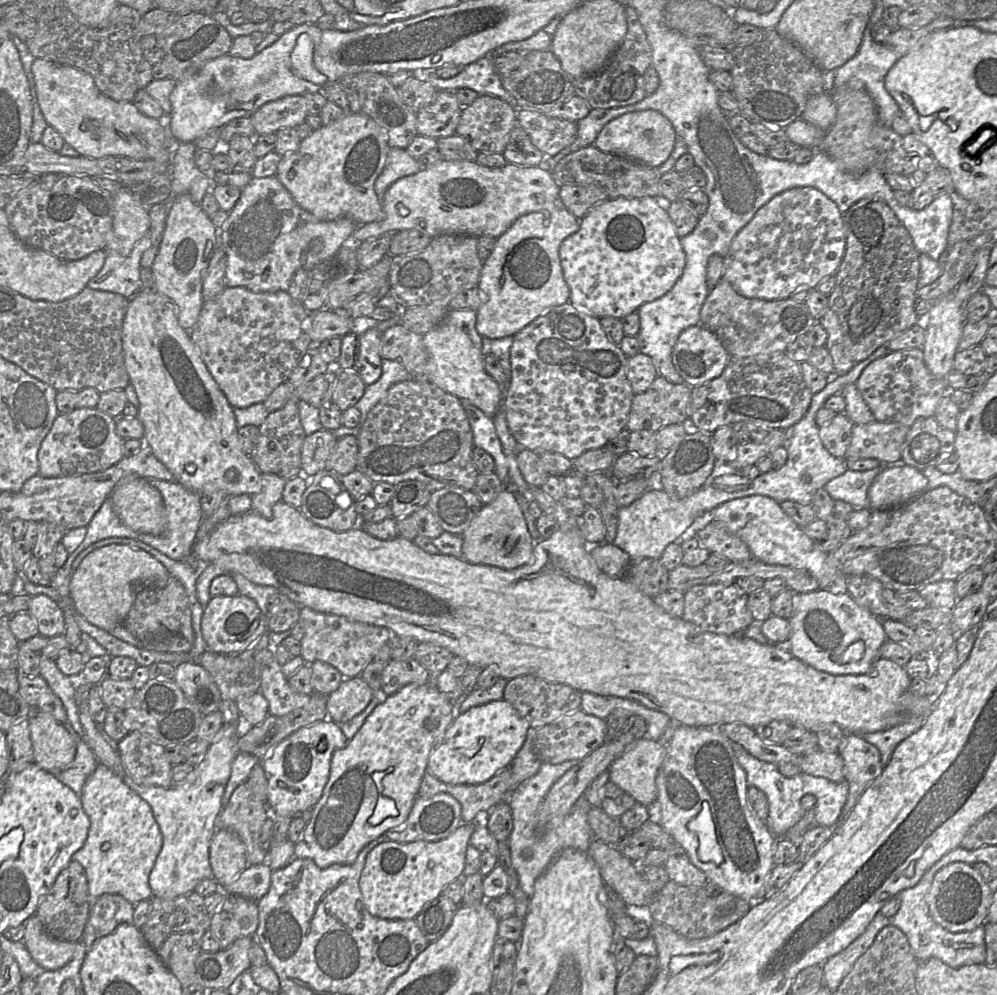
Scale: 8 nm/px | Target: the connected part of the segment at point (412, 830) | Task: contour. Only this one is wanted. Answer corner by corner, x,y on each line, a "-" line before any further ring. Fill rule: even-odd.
439,793
430,798
416,797
405,822
385,832
385,836
398,843
437,841
449,836
461,823
459,801

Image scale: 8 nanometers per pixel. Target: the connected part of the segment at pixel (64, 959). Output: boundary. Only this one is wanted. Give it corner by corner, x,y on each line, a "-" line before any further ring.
37,915
25,922
24,944
33,960
46,970
58,970
74,956
77,942
67,942
53,938
45,930

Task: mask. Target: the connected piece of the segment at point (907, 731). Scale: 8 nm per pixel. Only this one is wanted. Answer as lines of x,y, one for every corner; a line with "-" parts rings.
903,716
903,720
886,730
866,733
862,737
880,752
883,768
888,764
897,745
916,732
926,717

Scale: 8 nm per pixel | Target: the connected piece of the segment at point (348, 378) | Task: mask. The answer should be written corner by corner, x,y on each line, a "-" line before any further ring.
339,370
333,389
331,403
341,412
355,406
364,395
366,384
357,370

